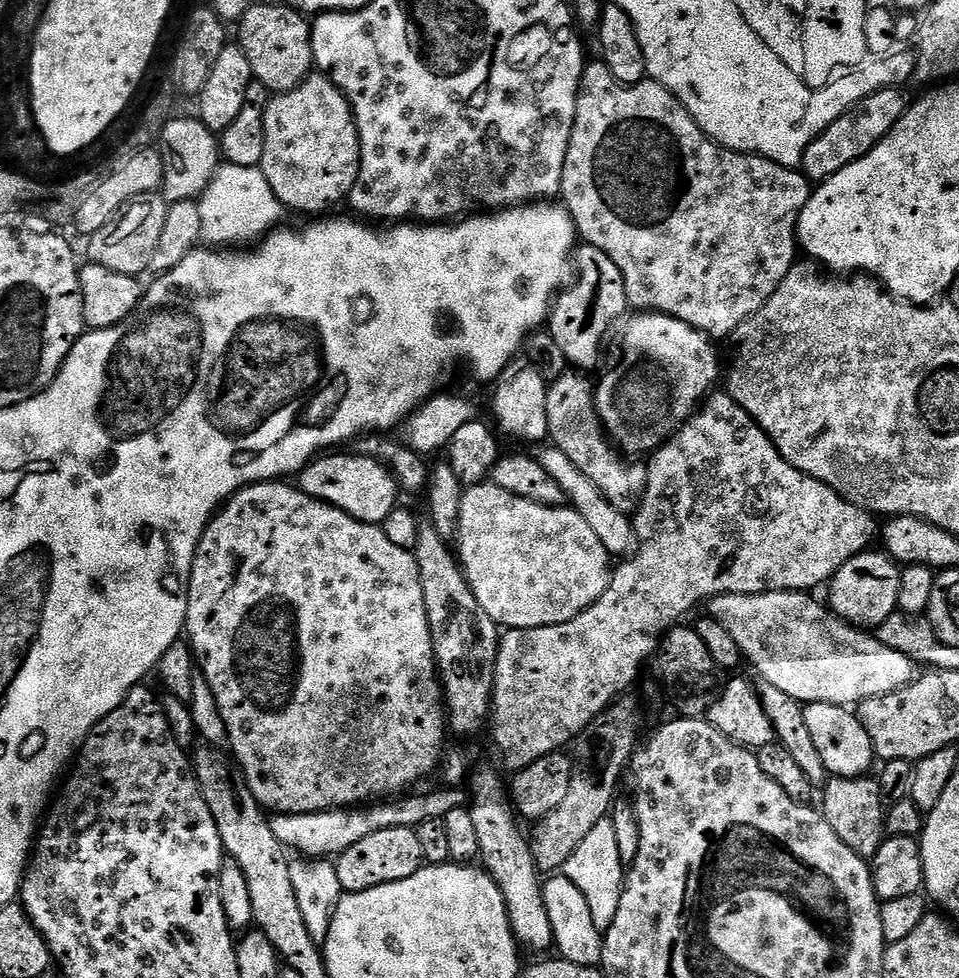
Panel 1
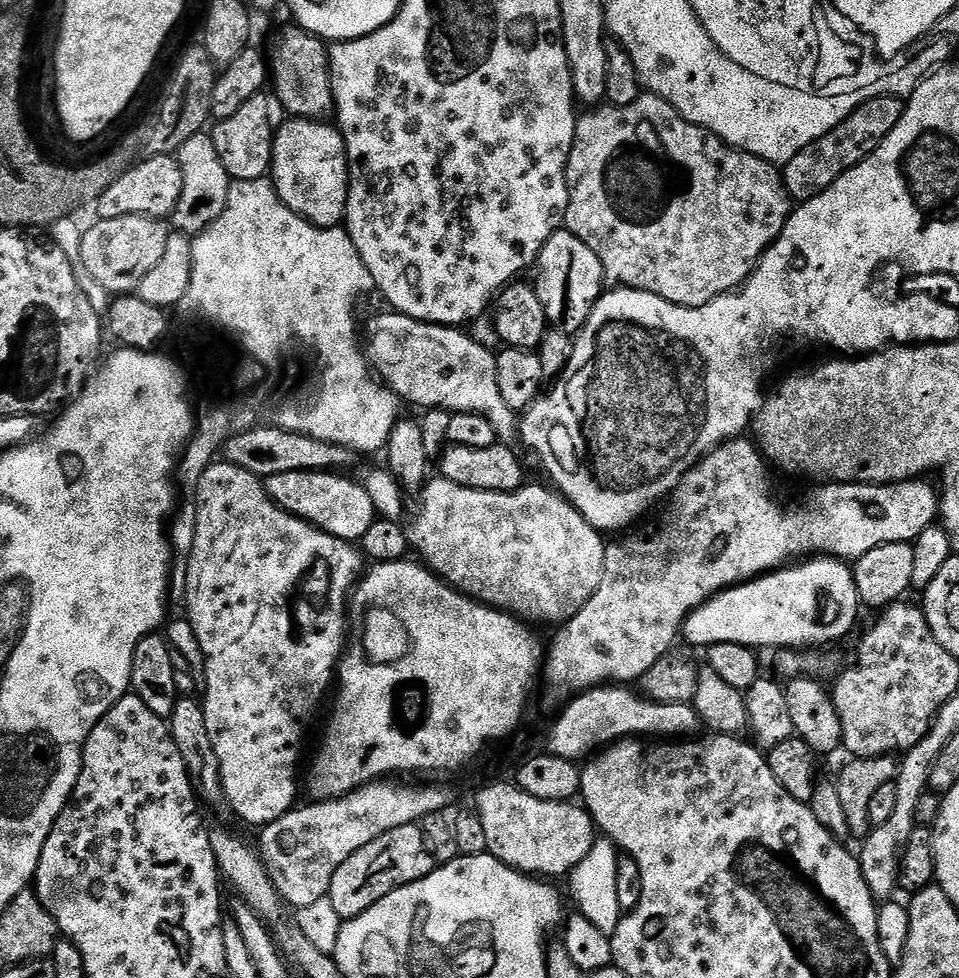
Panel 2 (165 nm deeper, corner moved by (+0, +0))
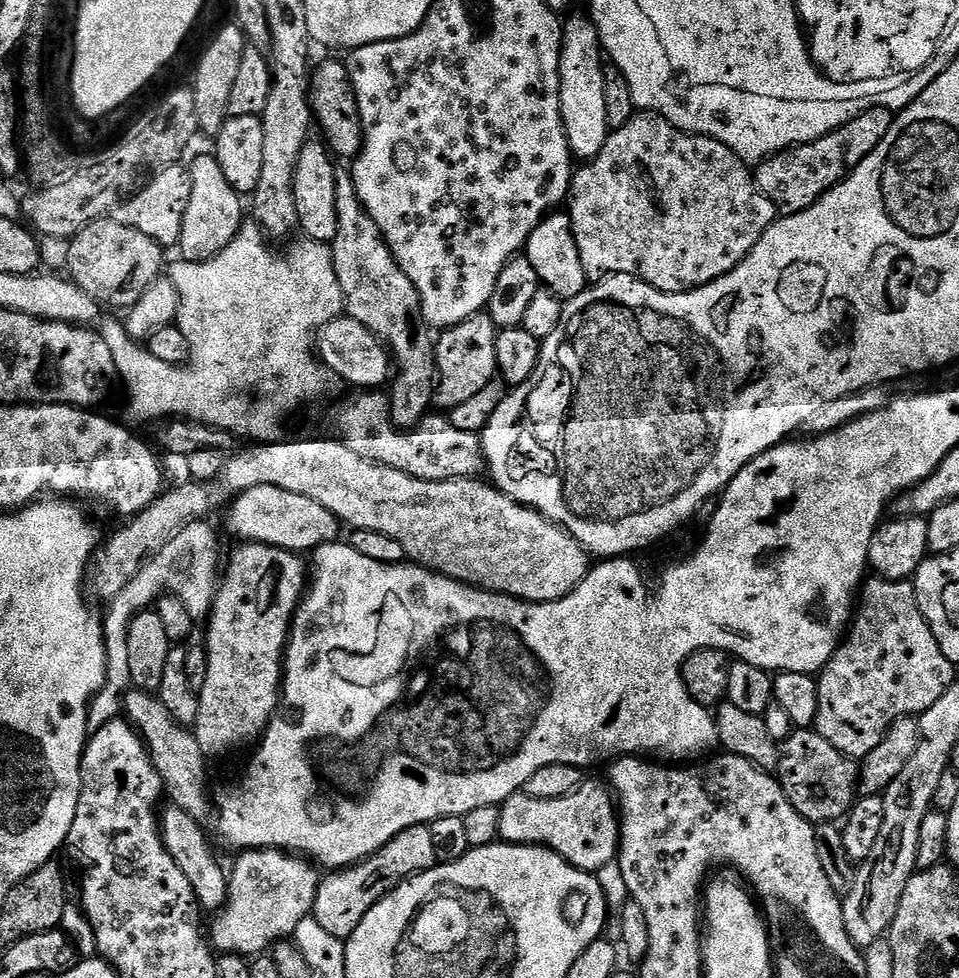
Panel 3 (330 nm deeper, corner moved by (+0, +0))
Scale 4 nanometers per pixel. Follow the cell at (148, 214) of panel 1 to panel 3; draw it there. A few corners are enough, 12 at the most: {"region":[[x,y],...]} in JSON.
{"region":[[115,218],[68,245],[67,275],[127,310],[161,279],[165,249]]}

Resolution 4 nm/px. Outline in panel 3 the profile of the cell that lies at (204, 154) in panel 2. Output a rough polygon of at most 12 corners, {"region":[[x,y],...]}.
{"region":[[215,155],[194,157],[178,251],[202,262],[246,216]]}

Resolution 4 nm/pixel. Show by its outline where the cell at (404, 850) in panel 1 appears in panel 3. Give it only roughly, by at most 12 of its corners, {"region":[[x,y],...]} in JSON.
{"region":[[427,824],[321,879],[312,915],[347,942],[438,861]]}

